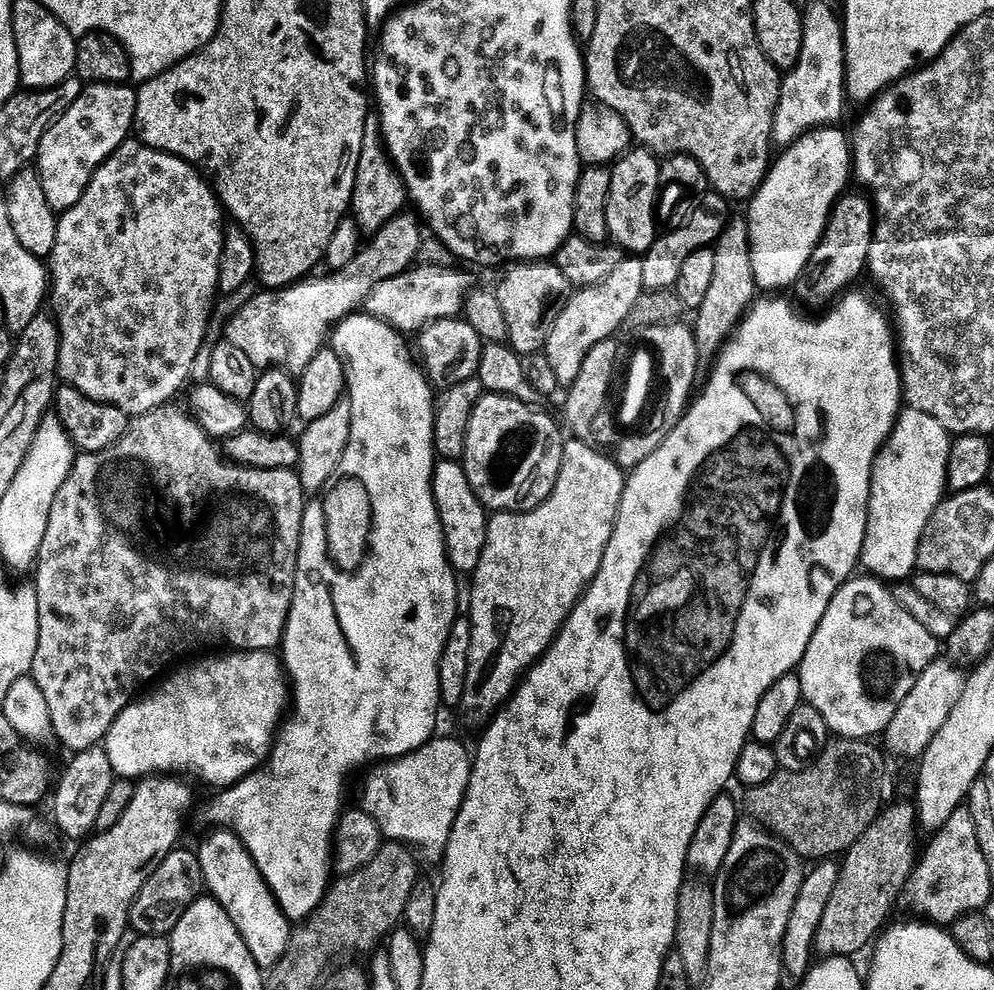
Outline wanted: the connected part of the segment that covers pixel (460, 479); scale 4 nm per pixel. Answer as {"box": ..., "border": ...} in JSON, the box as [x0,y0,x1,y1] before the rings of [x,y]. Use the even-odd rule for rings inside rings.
{"box":[432,460,489,574],"border":[[[440,460],[432,472],[432,497],[436,503],[440,524],[444,528],[444,545],[448,548],[448,562],[460,574],[470,574],[476,567],[478,558],[484,549],[484,538],[488,529],[489,513],[484,513],[480,505],[477,489],[470,486],[468,475],[464,472],[463,463],[455,460]]]}

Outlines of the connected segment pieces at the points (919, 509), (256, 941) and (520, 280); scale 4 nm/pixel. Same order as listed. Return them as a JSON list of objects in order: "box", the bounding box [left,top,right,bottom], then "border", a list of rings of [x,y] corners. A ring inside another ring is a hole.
[{"box":[860,407,953,582],"border":[[[905,407],[900,415],[897,416],[896,425],[892,427],[892,433],[888,436],[886,443],[880,447],[880,453],[877,454],[876,461],[872,467],[872,481],[869,484],[868,521],[865,524],[864,545],[860,550],[860,564],[862,568],[864,568],[863,571],[865,573],[871,574],[876,578],[881,578],[886,582],[904,582],[917,571],[916,554],[918,542],[922,538],[922,534],[926,530],[926,526],[930,522],[934,510],[946,496],[948,486],[948,459],[950,458],[952,442],[953,437],[944,429],[942,422],[938,422],[938,418],[930,418],[930,414],[922,414],[922,410],[914,410],[913,408]]]},{"box":[195,830,294,966],"border":[[[212,830],[195,849],[196,863],[200,866],[200,880],[208,887],[207,895],[224,908],[238,934],[248,947],[248,954],[261,966],[272,966],[287,955],[294,928],[287,916],[280,911],[276,897],[268,889],[268,883],[260,876],[251,854],[233,833]]]},{"box":[494,262,570,358],"border":[[[512,262],[505,268],[508,269],[494,287],[494,294],[506,317],[507,343],[521,357],[529,358],[543,349],[556,315],[570,295],[570,285],[552,262]]]}]

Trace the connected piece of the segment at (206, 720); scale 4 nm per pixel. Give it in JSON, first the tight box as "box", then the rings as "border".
{"box":[102,650,290,790],"border":[[[239,650],[229,651],[224,656],[212,656],[209,660],[200,660],[197,664],[192,664],[189,668],[180,668],[173,674],[169,680],[164,680],[144,701],[140,698],[133,699],[131,704],[128,704],[118,714],[118,718],[110,726],[107,735],[102,741],[104,753],[108,755],[110,766],[113,773],[117,777],[125,776],[131,782],[139,781],[141,778],[150,776],[159,776],[161,774],[187,774],[189,777],[197,776],[200,780],[205,780],[208,784],[213,784],[216,790],[223,790],[237,781],[234,778],[234,772],[241,772],[244,777],[251,776],[257,771],[256,768],[265,763],[266,757],[269,755],[270,747],[274,742],[274,735],[279,729],[282,721],[285,719],[286,711],[284,707],[289,707],[290,690],[286,685],[286,674],[282,669],[282,664],[279,659],[272,657],[271,651],[265,650],[262,652],[241,652]]]}

